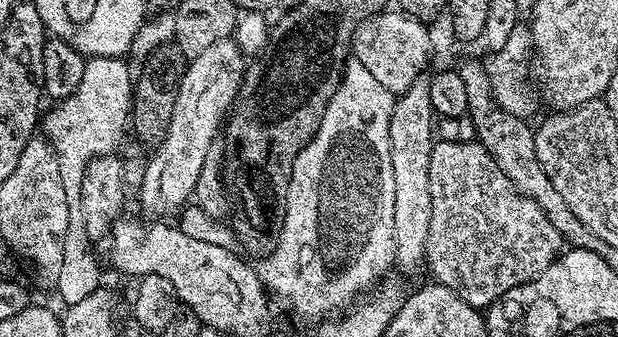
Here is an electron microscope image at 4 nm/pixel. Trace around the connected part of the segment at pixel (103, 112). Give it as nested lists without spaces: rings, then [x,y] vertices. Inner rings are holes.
[[[90,57],[83,67],[83,80],[79,87],[64,101],[54,104],[49,114],[43,117],[43,133],[51,143],[59,159],[59,175],[63,178],[63,191],[67,191],[69,204],[69,226],[63,251],[63,267],[59,270],[56,296],[62,297],[65,305],[79,303],[91,291],[102,288],[101,269],[93,258],[89,247],[91,238],[83,223],[81,192],[83,191],[83,171],[91,159],[108,153],[116,154],[121,145],[121,136],[127,133],[131,121],[134,74],[129,74],[128,60],[119,57]]]

